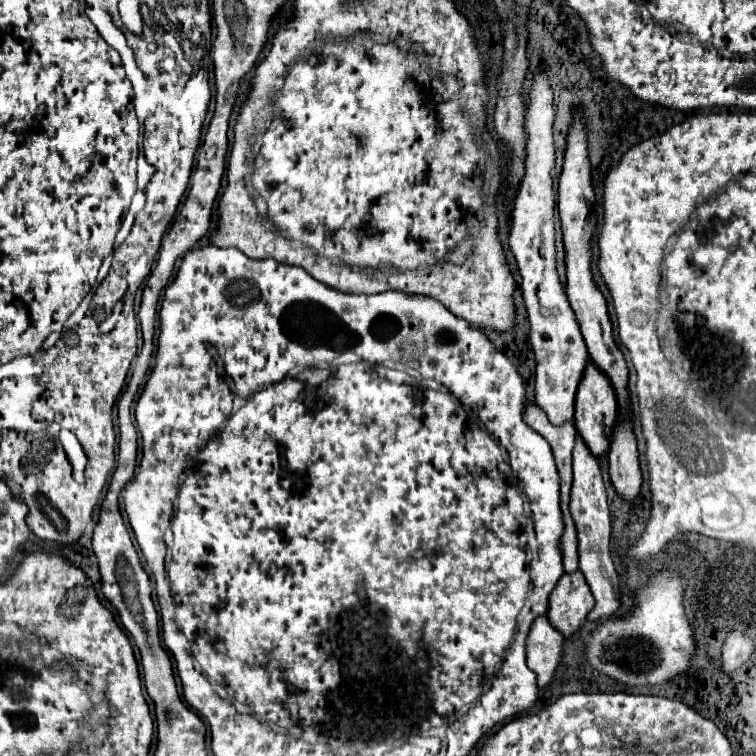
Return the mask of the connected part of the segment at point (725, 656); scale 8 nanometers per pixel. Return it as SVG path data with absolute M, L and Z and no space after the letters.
M732 631L722 647L722 667L720 667L722 673L736 671L740 665L748 661L752 651L754 651L754 643L740 631Z

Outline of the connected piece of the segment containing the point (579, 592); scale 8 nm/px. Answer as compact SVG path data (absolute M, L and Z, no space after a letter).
M582 571L564 573L550 595L548 621L568 639L586 623L586 615L592 611L594 603L594 595Z

